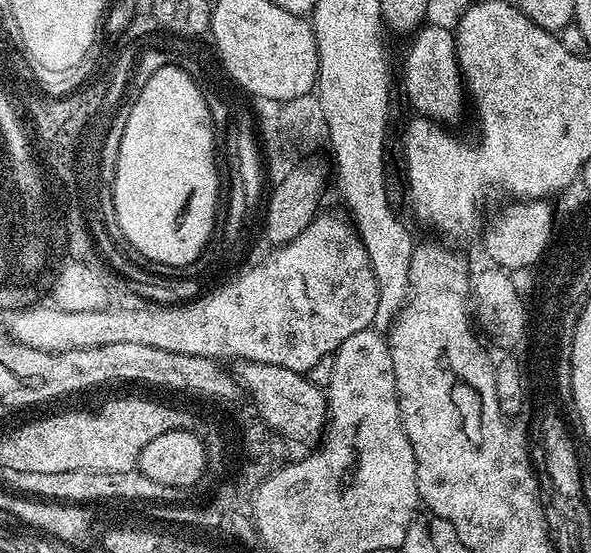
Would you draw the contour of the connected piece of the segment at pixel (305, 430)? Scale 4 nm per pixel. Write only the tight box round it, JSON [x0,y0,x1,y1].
[234,361,327,447]

